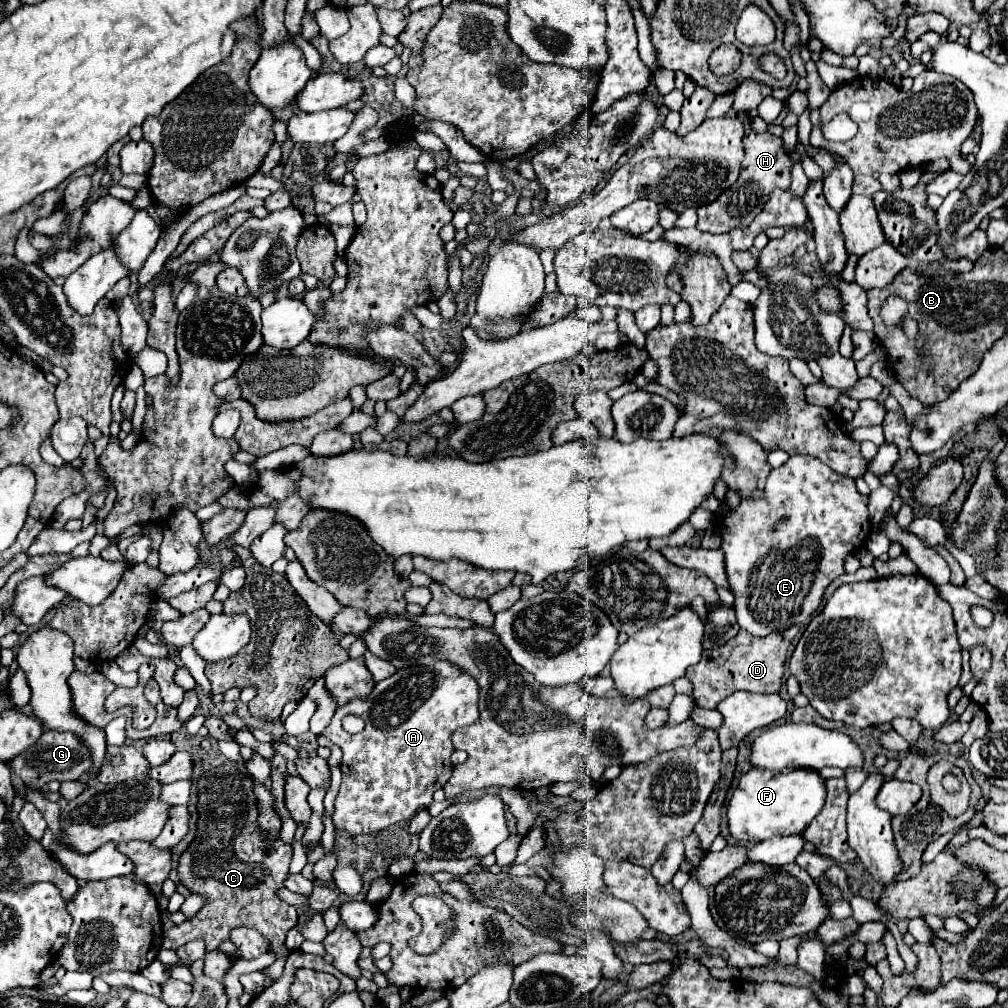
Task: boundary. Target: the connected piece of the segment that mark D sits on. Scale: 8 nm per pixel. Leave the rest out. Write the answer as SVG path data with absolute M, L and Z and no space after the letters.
M743 629L727 641L723 647L703 651L701 661L689 669L685 675L693 683L693 699L705 709L715 709L721 699L735 691L751 693L779 693L781 679L785 673L785 659L789 641L781 633L771 633L767 637L753 637Z

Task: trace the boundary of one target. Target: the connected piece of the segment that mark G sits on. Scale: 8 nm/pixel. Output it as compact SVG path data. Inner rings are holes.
M45 731L41 735L41 739L37 741L37 745L33 745L33 749L29 749L29 753L23 753L17 761L13 761L13 773L17 777L23 779L23 783L27 787L35 787L41 789L45 787L49 781L77 781L81 779L85 773L89 773L89 769L93 767L93 759L91 759L91 751L89 747L71 731ZM29 773L29 781L25 779L25 775Z

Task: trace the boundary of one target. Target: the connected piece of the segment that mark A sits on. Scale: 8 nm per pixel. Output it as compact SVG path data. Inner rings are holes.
M437 659L431 665L399 669L395 675L379 681L365 699L355 697L347 705L339 707L323 733L327 739L331 739L343 749L343 761L339 765L343 781L339 787L339 795L335 799L335 815L333 815L335 829L351 835L375 833L393 823L407 821L417 811L427 809L433 801L433 793L441 789L451 777L453 769L453 763L449 761L453 753L451 733L479 719L477 701L479 701L477 681L469 673L465 671L461 673L461 669L455 663ZM349 713L365 719L367 725L361 733L351 735L343 731L341 719Z

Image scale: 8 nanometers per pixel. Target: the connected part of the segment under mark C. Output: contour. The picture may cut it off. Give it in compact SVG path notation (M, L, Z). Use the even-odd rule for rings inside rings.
M223 763L207 769L197 779L197 811L199 811L197 833L195 833L195 839L189 843L187 851L179 857L177 875L179 875L179 881L191 893L197 893L205 899L205 905L193 919L164 931L161 948L176 951L193 939L202 938L207 943L207 949L217 949L221 941L229 939L231 929L253 927L269 937L271 951L275 951L277 957L285 957L287 955L285 935L291 927L295 927L297 911L277 897L277 889L283 887L283 881L289 875L289 861L291 861L293 849L291 845L283 843L281 837L277 835L273 839L273 847L265 851L267 831L263 831L257 823L259 807L257 807L257 797L253 793L253 779L245 775L241 769L237 769L235 763Z

